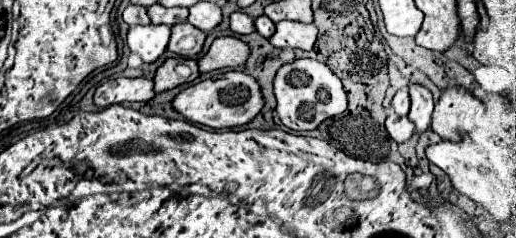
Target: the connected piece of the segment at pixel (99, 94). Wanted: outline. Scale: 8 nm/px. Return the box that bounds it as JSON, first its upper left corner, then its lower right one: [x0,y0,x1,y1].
[93,79,153,107]

